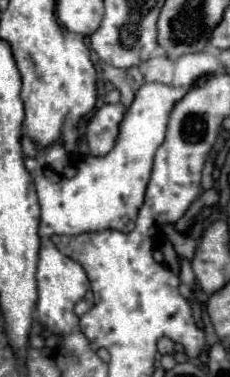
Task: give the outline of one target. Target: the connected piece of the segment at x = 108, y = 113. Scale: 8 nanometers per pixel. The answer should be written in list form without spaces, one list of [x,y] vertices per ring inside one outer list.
[[[105,104],[99,110],[95,110],[95,114],[89,118],[85,128],[85,134],[87,134],[85,138],[93,156],[105,156],[115,146],[115,136],[119,134],[119,120],[123,120],[123,112],[125,108],[121,104]]]

